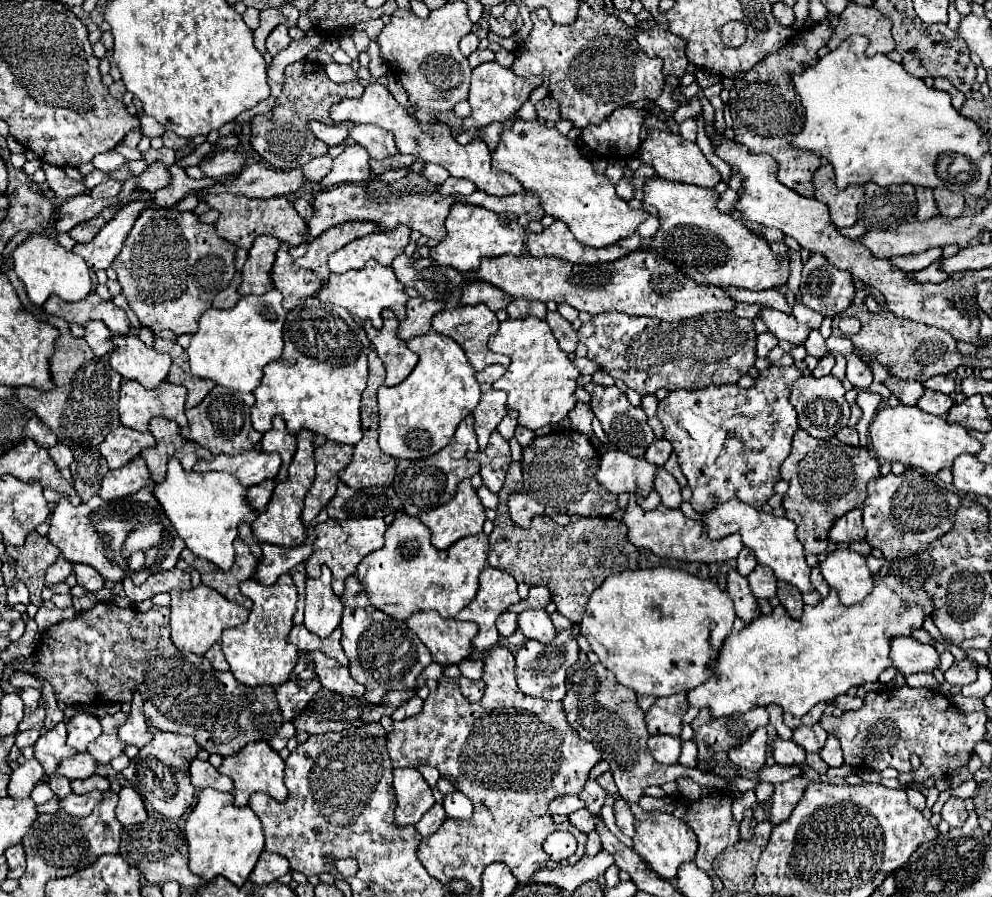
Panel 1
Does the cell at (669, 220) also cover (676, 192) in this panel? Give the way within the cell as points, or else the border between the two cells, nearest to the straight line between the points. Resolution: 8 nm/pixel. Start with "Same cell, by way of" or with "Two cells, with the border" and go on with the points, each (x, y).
Same cell, by way of (678, 207)

